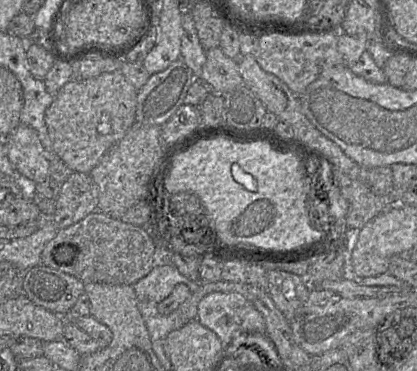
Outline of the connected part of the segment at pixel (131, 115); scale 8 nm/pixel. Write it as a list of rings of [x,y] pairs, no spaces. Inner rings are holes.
[[[120,70],[104,72],[83,81],[68,81],[45,111],[45,122],[54,153],[73,172],[90,173],[103,155],[117,144],[135,123],[138,90]]]

